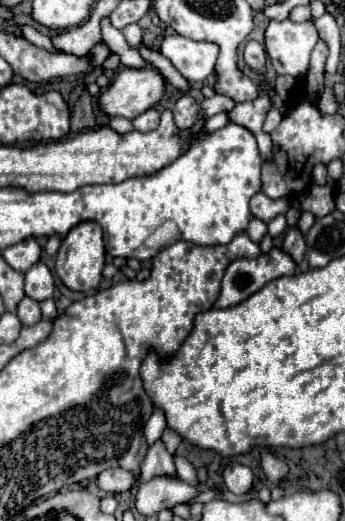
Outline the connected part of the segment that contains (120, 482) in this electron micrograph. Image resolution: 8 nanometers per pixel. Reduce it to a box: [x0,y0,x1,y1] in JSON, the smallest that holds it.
[97,468,137,494]

